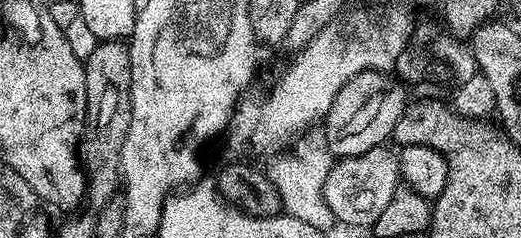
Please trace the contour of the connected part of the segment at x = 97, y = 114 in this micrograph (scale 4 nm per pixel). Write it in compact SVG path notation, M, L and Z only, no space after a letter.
M99 41L93 53L84 62L83 72L87 120L77 150L87 177L86 202L92 203L92 208L98 209L106 205L121 187L121 145L125 145L129 137L129 121L133 121L131 53L128 44L123 41Z

